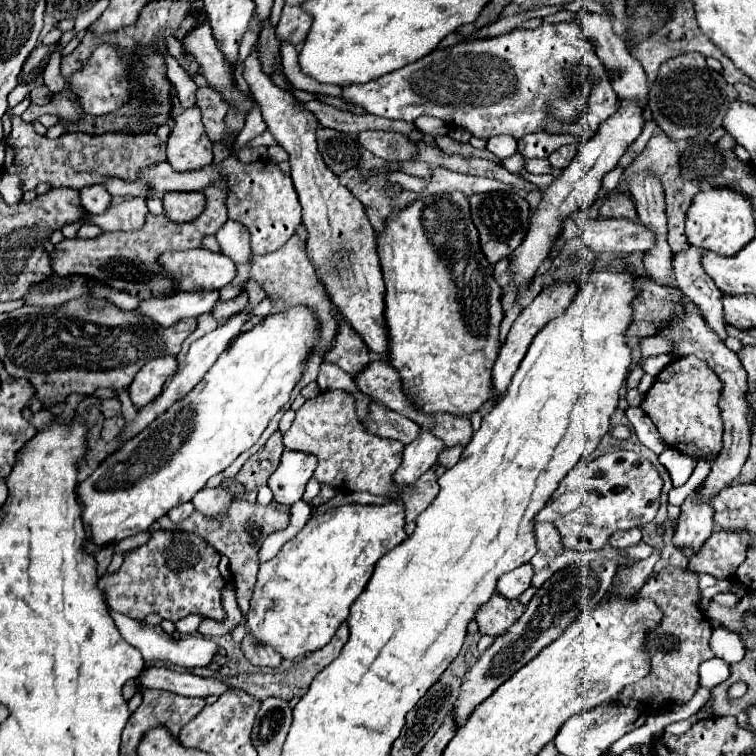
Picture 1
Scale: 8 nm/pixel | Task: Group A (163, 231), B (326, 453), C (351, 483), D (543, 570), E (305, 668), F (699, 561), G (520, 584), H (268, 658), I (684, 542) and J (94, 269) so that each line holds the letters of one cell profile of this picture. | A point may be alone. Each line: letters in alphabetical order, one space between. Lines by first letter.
A J
B C
D
E
F
G
H
I

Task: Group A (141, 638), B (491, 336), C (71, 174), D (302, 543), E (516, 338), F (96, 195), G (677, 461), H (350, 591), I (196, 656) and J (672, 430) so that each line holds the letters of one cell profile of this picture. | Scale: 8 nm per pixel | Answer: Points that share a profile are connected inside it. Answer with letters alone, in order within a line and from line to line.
A I
B
C
D H
E
F
G
J

